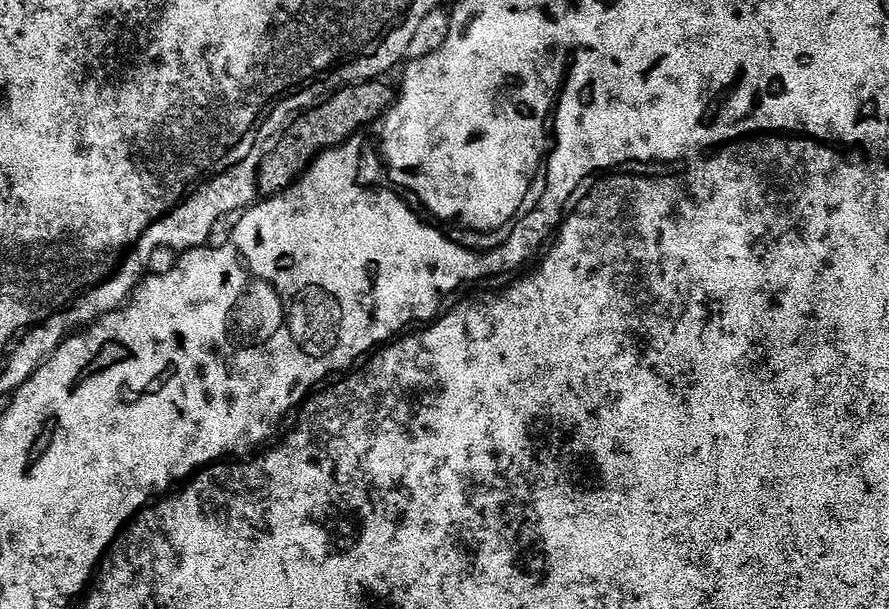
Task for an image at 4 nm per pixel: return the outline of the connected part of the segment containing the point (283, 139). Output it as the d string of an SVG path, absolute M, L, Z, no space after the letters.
M383 79L347 85L327 98L321 99L317 106L300 112L284 125L284 133L262 154L262 162L256 175L256 190L261 197L277 196L296 183L308 165L322 152L344 144L361 130L375 125L380 117L392 106L394 88Z

